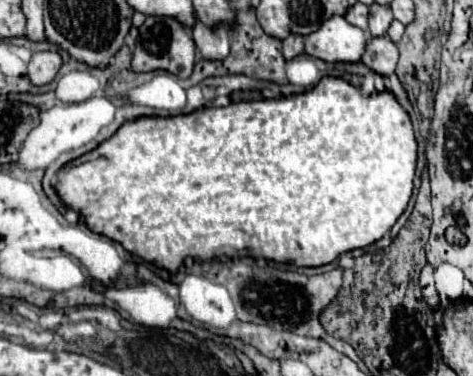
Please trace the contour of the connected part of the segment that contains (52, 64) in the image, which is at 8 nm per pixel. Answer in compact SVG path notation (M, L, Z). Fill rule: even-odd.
M35 52L29 62L27 76L33 84L41 86L51 82L57 76L59 68L61 68L61 56L57 52Z

